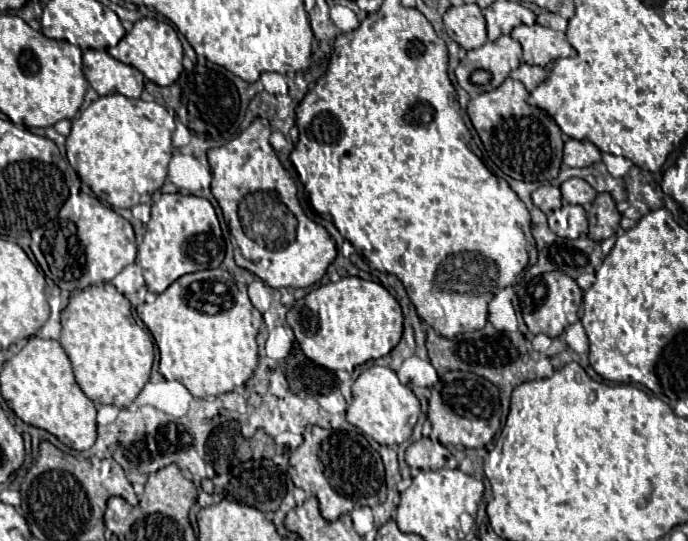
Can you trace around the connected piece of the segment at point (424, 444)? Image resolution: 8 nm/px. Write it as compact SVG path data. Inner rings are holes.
M422 438L406 450L406 462L410 468L430 468L430 440Z

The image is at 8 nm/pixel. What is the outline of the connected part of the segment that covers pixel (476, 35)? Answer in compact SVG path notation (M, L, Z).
M478 4L450 6L444 14L446 34L464 50L480 48L486 38L486 20Z

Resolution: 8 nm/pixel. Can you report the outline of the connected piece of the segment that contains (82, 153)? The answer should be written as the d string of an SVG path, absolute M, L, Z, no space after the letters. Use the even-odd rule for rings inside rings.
M122 94L100 96L78 118L72 120L72 132L66 138L66 154L70 166L78 172L80 180L92 188L92 192L108 202L112 208L132 208L138 202L148 202L150 196L164 184L168 174L168 162L172 158L172 116L158 102L130 100Z

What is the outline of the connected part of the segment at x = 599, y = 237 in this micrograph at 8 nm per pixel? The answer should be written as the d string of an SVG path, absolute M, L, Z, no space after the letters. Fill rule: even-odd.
M598 194L588 210L590 232L588 236L596 242L602 242L618 232L622 214L616 210L616 202L610 194Z

